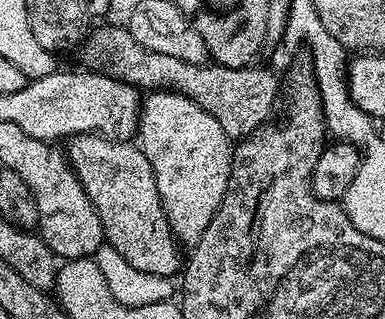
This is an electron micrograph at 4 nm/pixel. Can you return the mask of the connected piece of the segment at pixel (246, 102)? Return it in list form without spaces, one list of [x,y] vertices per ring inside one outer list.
[[[111,25],[108,29],[95,29],[92,28],[88,32],[85,40],[82,42],[81,50],[83,49],[83,61],[84,66],[90,67],[95,71],[102,71],[107,74],[108,77],[114,77],[117,81],[123,81],[126,85],[133,85],[136,89],[140,91],[174,91],[185,95],[189,99],[193,99],[193,103],[197,103],[197,107],[201,107],[205,111],[209,111],[209,115],[213,115],[213,119],[217,119],[217,123],[221,123],[221,127],[225,131],[225,135],[232,139],[242,139],[248,137],[250,133],[255,132],[255,130],[261,128],[262,125],[268,124],[272,120],[271,112],[275,109],[275,100],[278,102],[281,97],[281,81],[275,78],[275,73],[271,69],[262,69],[259,66],[259,63],[252,63],[250,65],[242,65],[241,67],[225,67],[224,65],[217,65],[214,63],[204,63],[201,65],[194,65],[193,63],[185,63],[184,60],[173,59],[170,55],[161,55],[155,51],[146,50],[145,47],[137,43],[133,39],[133,35],[130,34],[130,31],[127,27],[121,27],[118,29],[117,26]]]

